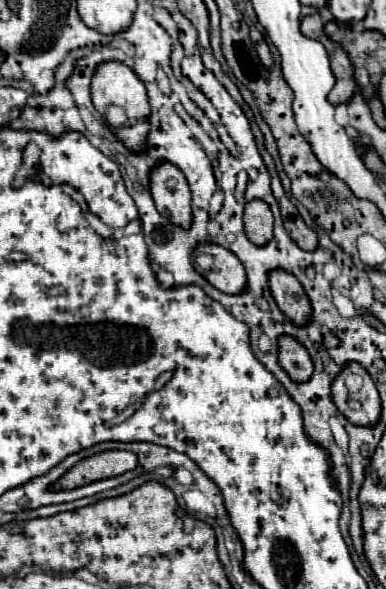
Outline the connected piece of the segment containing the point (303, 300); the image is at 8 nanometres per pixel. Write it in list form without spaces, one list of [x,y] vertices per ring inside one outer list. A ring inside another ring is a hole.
[[[274,269],[274,271],[270,271],[268,283],[270,283],[270,291],[272,291],[280,311],[288,319],[292,319],[296,325],[306,323],[312,309],[310,309],[310,301],[306,297],[302,285],[298,283],[298,279],[292,273],[286,273],[284,269]]]

